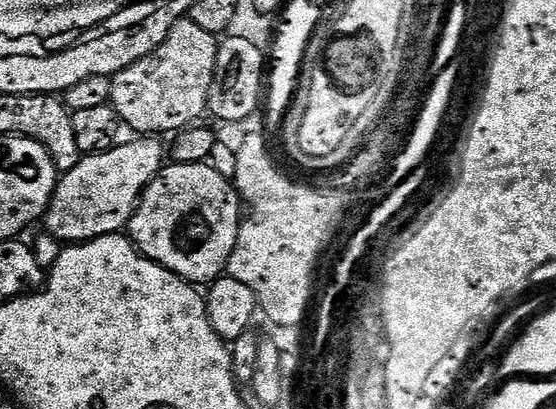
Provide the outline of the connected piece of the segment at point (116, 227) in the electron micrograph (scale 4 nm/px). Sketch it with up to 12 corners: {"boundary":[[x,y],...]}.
{"boundary":[[136,136],[59,175],[42,219],[65,244],[127,227],[166,165]]}

